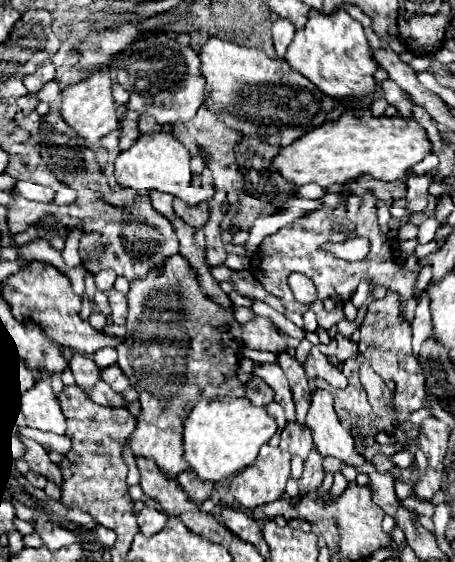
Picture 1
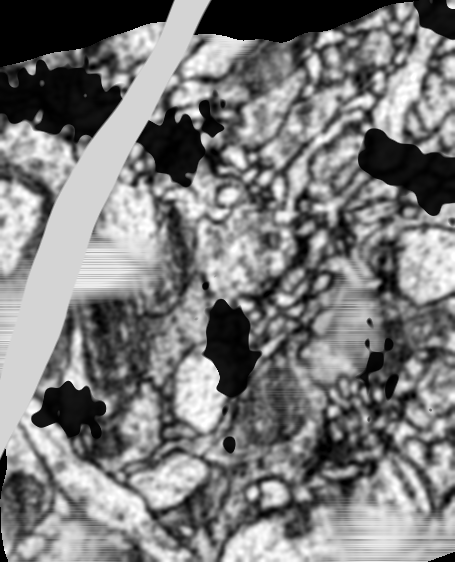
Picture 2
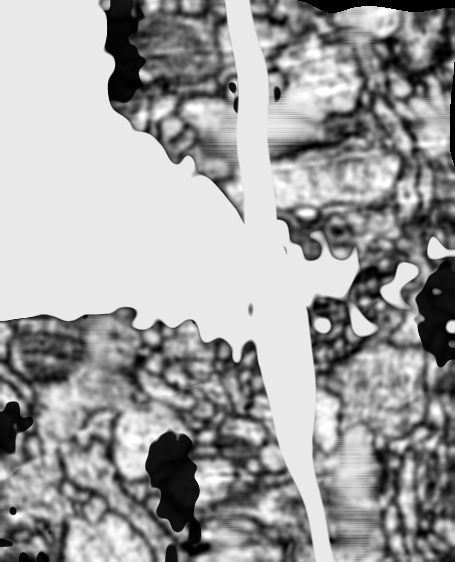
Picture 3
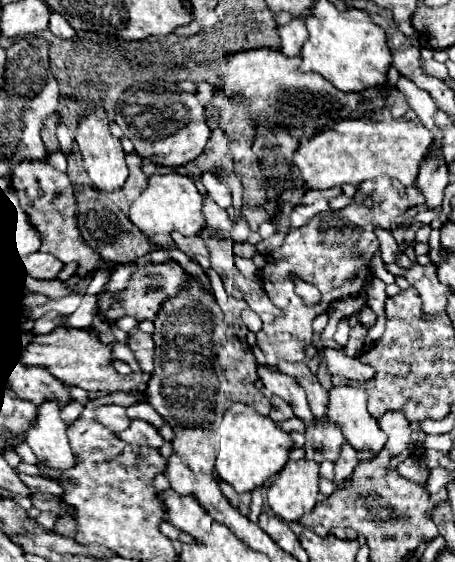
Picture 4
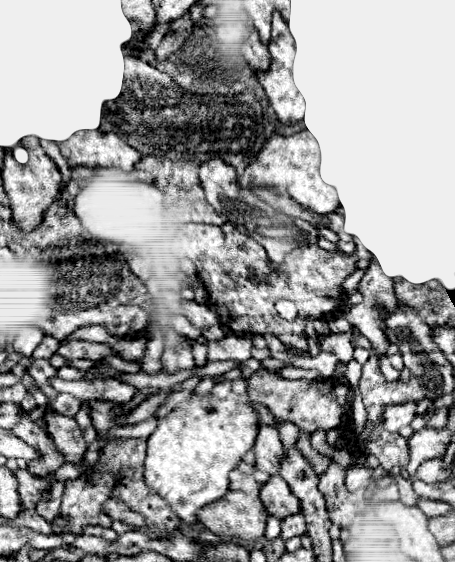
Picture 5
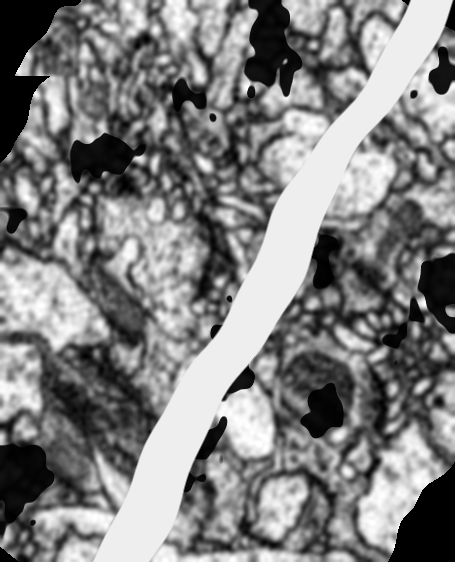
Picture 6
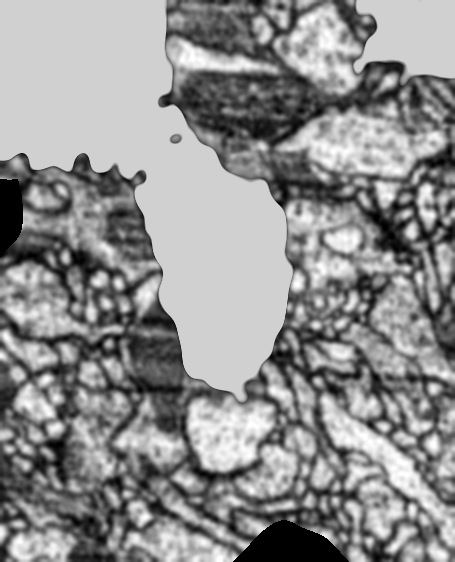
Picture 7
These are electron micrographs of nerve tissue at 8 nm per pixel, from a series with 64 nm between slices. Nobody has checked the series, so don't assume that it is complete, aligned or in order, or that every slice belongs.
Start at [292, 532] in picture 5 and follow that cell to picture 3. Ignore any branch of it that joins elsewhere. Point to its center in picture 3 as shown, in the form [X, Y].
[274, 456]

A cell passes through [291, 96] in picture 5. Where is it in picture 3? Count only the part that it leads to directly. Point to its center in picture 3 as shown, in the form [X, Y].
[322, 81]

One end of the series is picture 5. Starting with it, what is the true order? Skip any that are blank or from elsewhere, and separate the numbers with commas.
5, 6, 2, 7, 1, 4, 3

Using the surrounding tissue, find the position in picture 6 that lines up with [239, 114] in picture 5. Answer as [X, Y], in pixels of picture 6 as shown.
[73, 386]

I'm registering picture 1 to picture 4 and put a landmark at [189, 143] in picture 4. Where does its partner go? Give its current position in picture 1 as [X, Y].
[186, 99]

